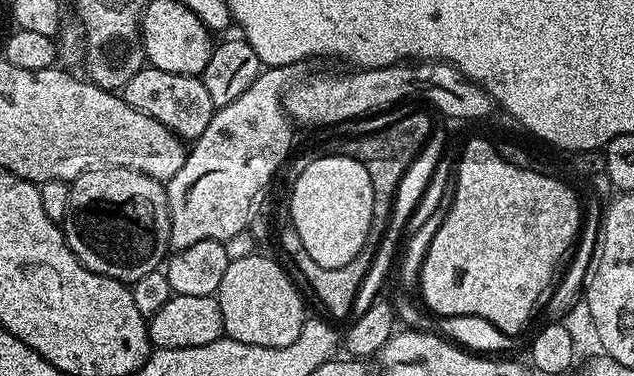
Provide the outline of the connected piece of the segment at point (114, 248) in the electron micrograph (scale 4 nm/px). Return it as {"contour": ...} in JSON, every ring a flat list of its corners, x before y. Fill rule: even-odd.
{"contour":[[102,166,98,170,88,170,72,179,69,185,69,207,66,208,62,229,64,241,87,270,125,284,136,283,147,273,161,269,170,254,170,212,165,183,146,176,140,170,131,170,129,166]]}

